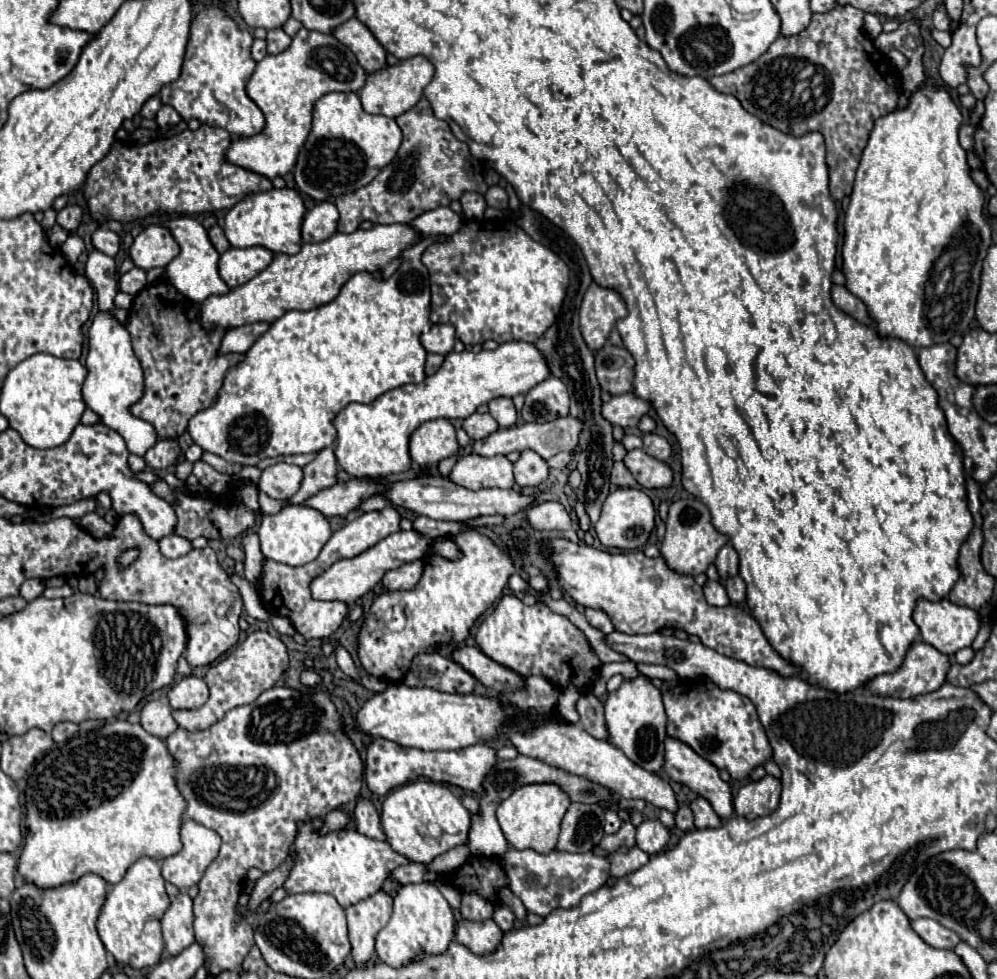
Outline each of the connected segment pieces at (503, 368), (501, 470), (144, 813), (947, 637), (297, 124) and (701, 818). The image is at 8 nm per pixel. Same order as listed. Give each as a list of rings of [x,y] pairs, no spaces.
[[[509,341],[499,345],[495,351],[453,351],[445,355],[443,365],[439,371],[431,377],[425,377],[423,383],[419,385],[405,385],[393,391],[383,393],[377,397],[373,403],[363,405],[363,403],[349,403],[345,409],[341,409],[333,417],[333,425],[337,429],[337,443],[335,443],[335,457],[341,469],[345,469],[353,477],[377,477],[377,475],[391,475],[391,473],[401,473],[411,467],[411,457],[409,457],[409,437],[411,433],[425,421],[431,419],[465,419],[481,403],[489,403],[495,397],[515,397],[519,393],[527,393],[531,387],[541,383],[543,379],[549,377],[549,367],[545,359],[539,355],[533,343],[523,343],[523,341]]]
[[[465,453],[459,457],[455,467],[449,473],[449,479],[465,489],[483,489],[483,487],[513,487],[513,463],[505,455],[483,457],[475,453]]]
[[[127,719],[105,723],[51,749],[27,779],[25,807],[27,837],[17,873],[25,883],[35,883],[39,889],[55,889],[87,873],[95,873],[115,885],[139,857],[147,855],[159,861],[181,849],[179,827],[185,801],[175,787],[175,759],[167,753],[163,739],[149,735],[139,723],[131,725]]]
[[[919,599],[915,605],[915,611],[913,611],[913,621],[919,627],[921,639],[925,643],[929,643],[931,647],[935,647],[943,655],[955,655],[955,651],[969,647],[973,643],[973,639],[977,637],[977,631],[981,627],[979,615],[973,609],[955,605],[949,599],[943,599],[943,601]]]
[[[301,27],[293,37],[289,49],[279,55],[263,57],[249,83],[247,93],[253,103],[265,115],[265,127],[253,137],[233,137],[225,151],[225,159],[231,165],[255,171],[267,179],[281,177],[295,165],[297,153],[311,131],[311,111],[319,97],[331,91],[359,91],[367,79],[367,73],[357,63],[349,47],[339,43],[333,35],[319,31],[307,31]]]
[[[695,797],[695,799],[689,803],[689,807],[691,807],[691,811],[693,811],[695,827],[697,827],[697,829],[719,827],[719,825],[721,825],[721,819],[717,817],[717,813],[713,811],[713,807],[709,805],[707,799],[703,799],[703,797]]]

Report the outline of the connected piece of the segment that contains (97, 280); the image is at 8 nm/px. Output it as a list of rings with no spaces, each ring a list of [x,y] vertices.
[[[91,251],[87,261],[85,261],[85,275],[93,283],[95,293],[97,293],[97,305],[101,311],[111,311],[123,327],[127,327],[127,311],[115,305],[115,295],[118,292],[118,271],[115,271],[115,261],[113,257],[101,253],[101,251]]]

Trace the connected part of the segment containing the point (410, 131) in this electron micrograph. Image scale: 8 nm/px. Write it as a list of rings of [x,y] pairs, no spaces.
[[[425,97],[395,121],[403,131],[403,143],[395,163],[383,167],[367,187],[337,197],[337,209],[341,215],[339,233],[353,233],[363,221],[371,221],[375,225],[409,223],[423,211],[441,205],[449,207],[451,201],[459,201],[467,191],[487,191],[487,185],[481,181],[479,163],[473,161],[469,147],[451,133],[445,121],[433,115]]]

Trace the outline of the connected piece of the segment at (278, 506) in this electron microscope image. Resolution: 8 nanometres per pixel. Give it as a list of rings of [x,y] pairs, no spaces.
[[[259,493],[259,503],[261,503],[261,511],[265,513],[265,515],[275,515],[275,513],[279,513],[283,507],[287,507],[289,505],[289,499],[271,499],[271,497],[267,497],[265,493]]]

